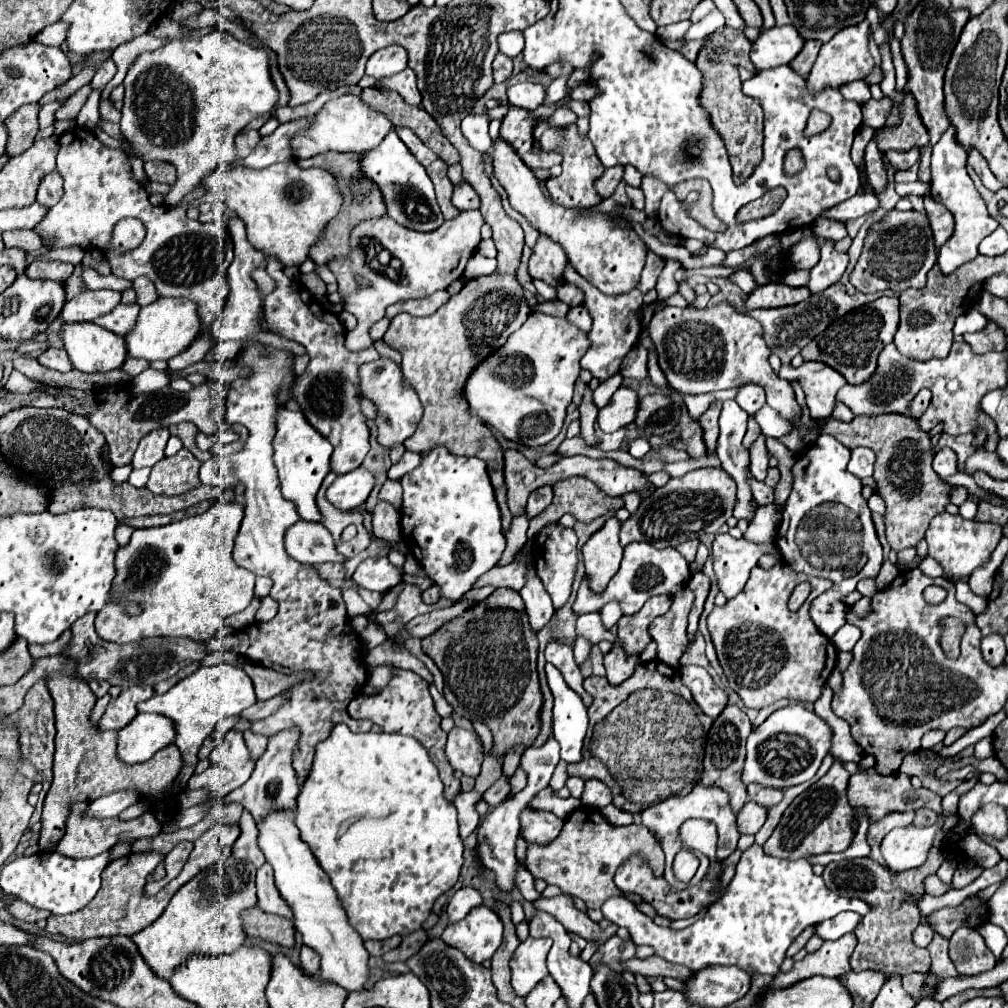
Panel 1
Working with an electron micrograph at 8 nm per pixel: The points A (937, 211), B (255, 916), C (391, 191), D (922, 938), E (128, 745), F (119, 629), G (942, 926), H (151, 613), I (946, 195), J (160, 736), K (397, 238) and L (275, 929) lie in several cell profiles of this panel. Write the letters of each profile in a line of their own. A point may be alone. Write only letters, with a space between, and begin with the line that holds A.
A
B L
C
D
E J
F H
G
I
K

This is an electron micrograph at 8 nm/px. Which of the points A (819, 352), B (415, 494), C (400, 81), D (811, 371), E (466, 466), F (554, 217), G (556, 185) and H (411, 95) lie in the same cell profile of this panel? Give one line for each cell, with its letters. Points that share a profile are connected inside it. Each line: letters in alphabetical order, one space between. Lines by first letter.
A
B E
C H
D
F
G

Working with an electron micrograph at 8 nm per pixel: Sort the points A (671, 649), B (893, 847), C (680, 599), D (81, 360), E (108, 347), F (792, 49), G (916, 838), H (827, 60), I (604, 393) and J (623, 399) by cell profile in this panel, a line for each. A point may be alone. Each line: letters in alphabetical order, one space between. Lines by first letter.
A C
B G
D E
F
H
I
J

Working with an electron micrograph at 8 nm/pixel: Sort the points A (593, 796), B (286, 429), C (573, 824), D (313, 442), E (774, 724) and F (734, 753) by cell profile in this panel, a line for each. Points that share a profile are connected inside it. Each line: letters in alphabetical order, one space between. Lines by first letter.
A
B D
C
E
F

